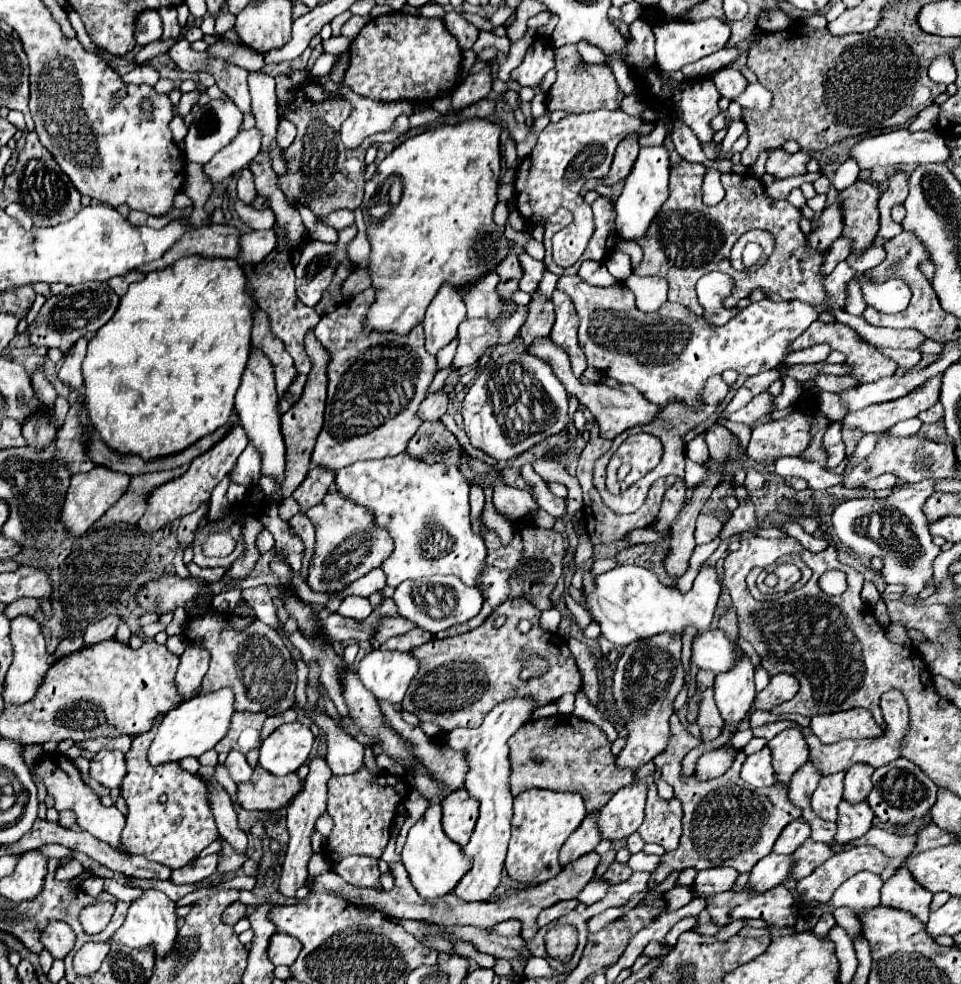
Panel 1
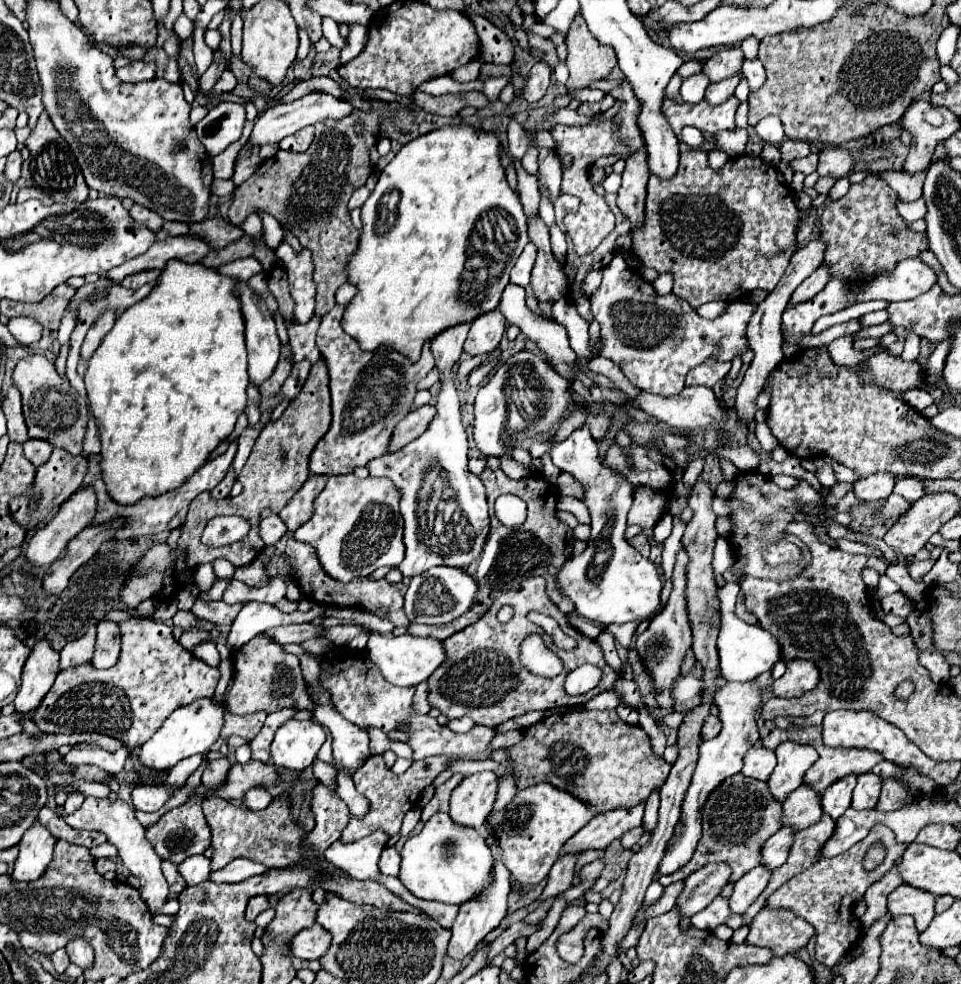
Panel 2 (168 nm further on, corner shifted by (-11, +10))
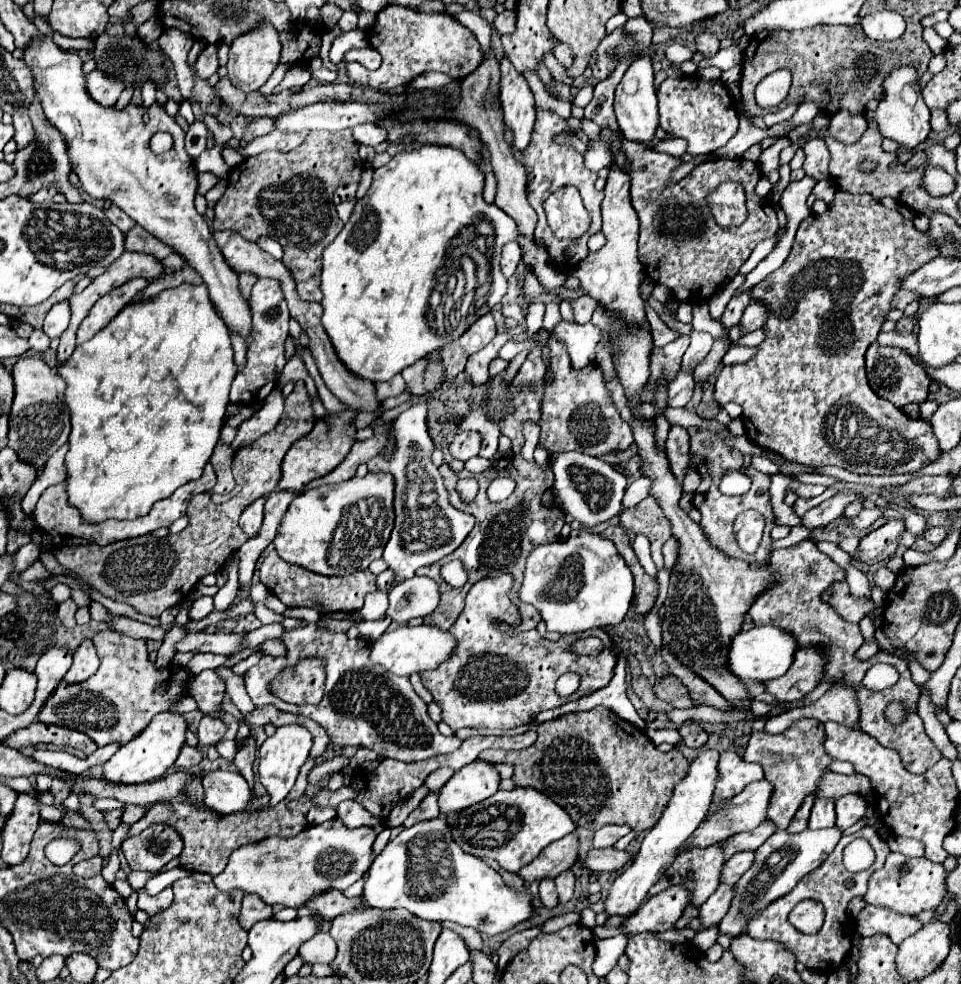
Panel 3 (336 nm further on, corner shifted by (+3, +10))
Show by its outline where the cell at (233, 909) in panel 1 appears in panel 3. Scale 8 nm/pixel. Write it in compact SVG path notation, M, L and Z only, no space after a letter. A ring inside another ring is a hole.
M246 893L242 899L242 909L240 909L240 917L238 917L240 925L244 929L250 929L254 923L268 919L268 917L272 917L272 907L266 905L260 897Z

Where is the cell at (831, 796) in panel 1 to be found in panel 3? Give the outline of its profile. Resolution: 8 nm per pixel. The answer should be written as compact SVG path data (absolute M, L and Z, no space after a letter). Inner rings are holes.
M816 799L814 807L812 807L812 815L810 815L810 829L822 829L822 827L832 827L836 821L836 813L834 813L834 801L832 799Z

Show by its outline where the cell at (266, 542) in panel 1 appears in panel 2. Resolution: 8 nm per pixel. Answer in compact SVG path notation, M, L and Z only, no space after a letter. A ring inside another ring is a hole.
M264 509L260 513L260 537L266 545L276 545L280 541L280 537L286 533L286 525L282 523L280 515Z

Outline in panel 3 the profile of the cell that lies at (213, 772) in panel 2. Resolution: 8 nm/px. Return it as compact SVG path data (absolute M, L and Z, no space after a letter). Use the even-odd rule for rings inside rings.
M184 745L182 751L180 751L180 757L176 759L176 765L180 765L180 767L196 767L196 765L200 765L200 761L202 761L202 753L196 747Z

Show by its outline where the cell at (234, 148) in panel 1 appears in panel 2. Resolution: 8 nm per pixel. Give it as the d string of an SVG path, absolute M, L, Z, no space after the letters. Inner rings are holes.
M308 93L292 103L278 103L278 105L272 105L268 107L254 123L254 131L252 131L252 137L250 137L250 143L252 145L264 145L264 143L278 143L282 141L284 137L288 135L294 135L298 133L302 127L308 127L308 125L316 125L320 121L326 121L326 119L332 119L332 121L340 121L344 119L346 115L350 115L354 111L354 105L350 105L348 101L340 101L328 93Z

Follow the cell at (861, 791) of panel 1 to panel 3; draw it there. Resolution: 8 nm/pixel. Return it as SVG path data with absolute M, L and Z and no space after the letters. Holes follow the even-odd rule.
M848 793L836 799L836 823L842 829L854 825L866 813L866 801L860 793Z

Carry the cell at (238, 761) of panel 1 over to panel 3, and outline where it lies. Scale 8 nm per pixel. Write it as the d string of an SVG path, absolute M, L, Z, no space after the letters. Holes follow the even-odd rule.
M222 739L222 741L216 743L216 749L218 749L220 757L232 761L234 755L236 755L236 741L226 741L226 739Z

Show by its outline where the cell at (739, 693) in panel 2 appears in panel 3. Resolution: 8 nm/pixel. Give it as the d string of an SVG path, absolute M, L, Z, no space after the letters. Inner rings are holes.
M704 745L700 749L698 757L688 765L686 775L674 787L674 793L672 793L666 809L664 809L660 821L656 823L656 827L652 827L646 833L642 847L636 853L634 861L614 881L614 885L608 893L608 899L606 899L606 915L630 915L630 913L634 913L640 907L640 903L648 897L648 889L674 863L674 859L678 857L678 849L698 829L698 825L702 823L702 819L704 819L704 815L706 815L706 811L712 803L714 785L716 785L716 779L718 779L718 759L720 759L720 753L716 749L710 749L710 747Z

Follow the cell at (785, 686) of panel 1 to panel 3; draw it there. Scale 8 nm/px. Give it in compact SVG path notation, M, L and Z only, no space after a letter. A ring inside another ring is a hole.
M812 647L796 651L790 669L776 679L766 681L766 693L778 701L798 701L820 683L820 655Z

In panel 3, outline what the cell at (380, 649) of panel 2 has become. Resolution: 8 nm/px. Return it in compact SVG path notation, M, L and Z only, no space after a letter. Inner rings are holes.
M418 625L418 627L398 627L394 631L386 631L378 641L374 641L372 651L370 651L370 661L382 665L386 671L394 675L406 675L410 677L412 673L422 673L428 669L436 669L448 655L454 651L456 641L448 631L440 631L436 627L428 625Z

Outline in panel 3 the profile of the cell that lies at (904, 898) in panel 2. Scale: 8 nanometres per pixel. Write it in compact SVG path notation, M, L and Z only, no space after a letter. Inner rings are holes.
M866 905L856 917L860 935L888 935L896 945L900 945L908 935L914 935L922 923L914 915L902 915L892 911L890 907Z

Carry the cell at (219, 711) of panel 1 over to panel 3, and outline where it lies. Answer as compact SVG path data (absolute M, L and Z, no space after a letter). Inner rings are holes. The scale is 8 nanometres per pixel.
M174 711L156 715L156 719L152 719L152 723L136 739L132 739L132 743L122 745L112 755L112 759L104 765L102 777L114 783L146 783L160 779L178 759L186 743L186 731L188 731L188 721L184 719L184 715Z

